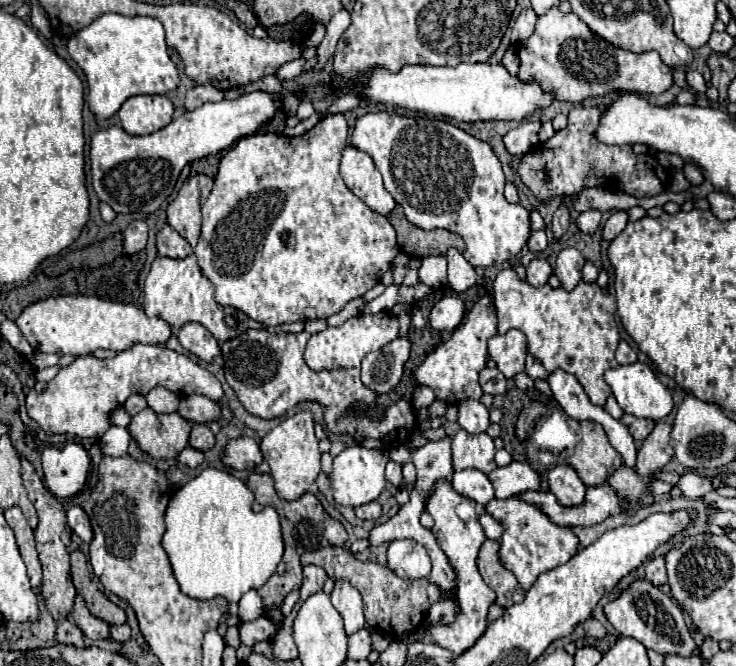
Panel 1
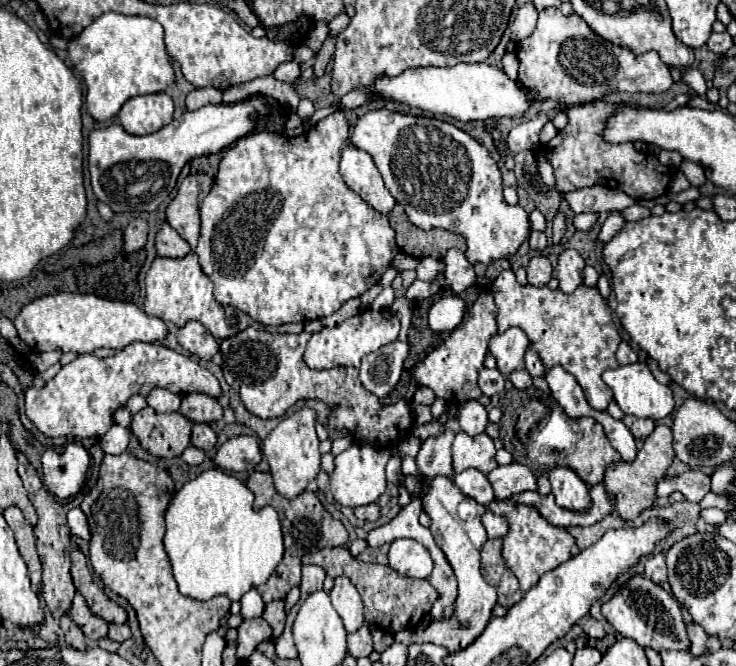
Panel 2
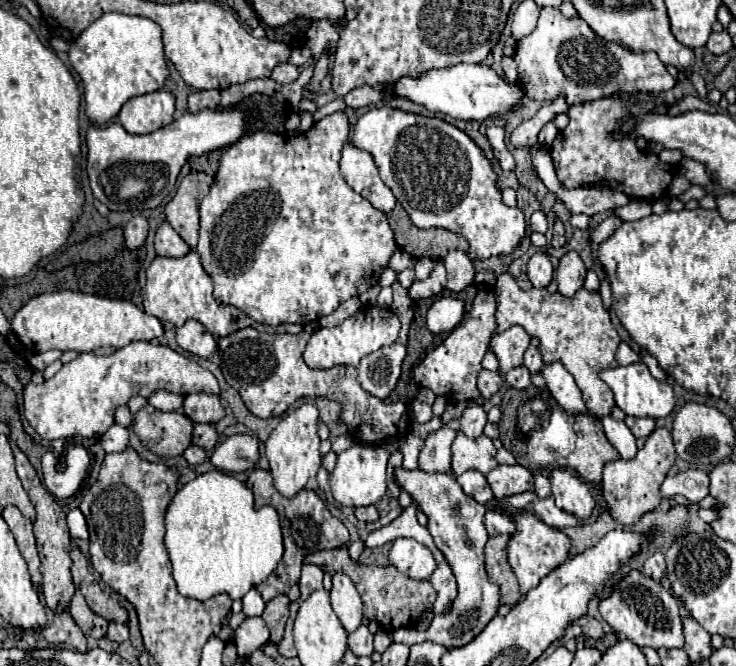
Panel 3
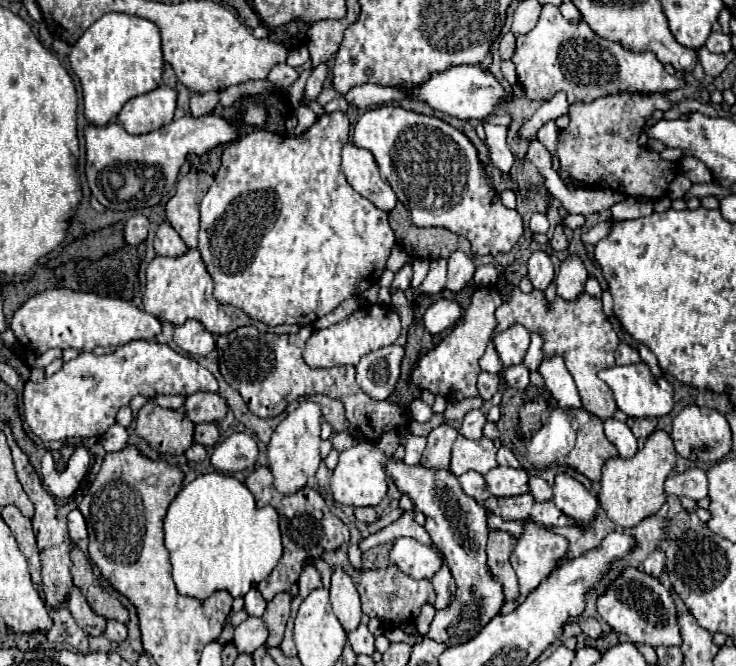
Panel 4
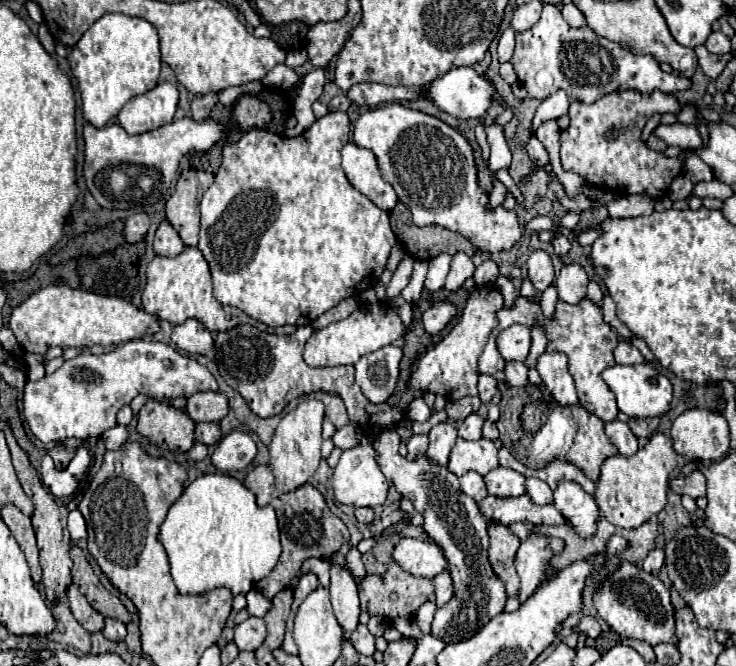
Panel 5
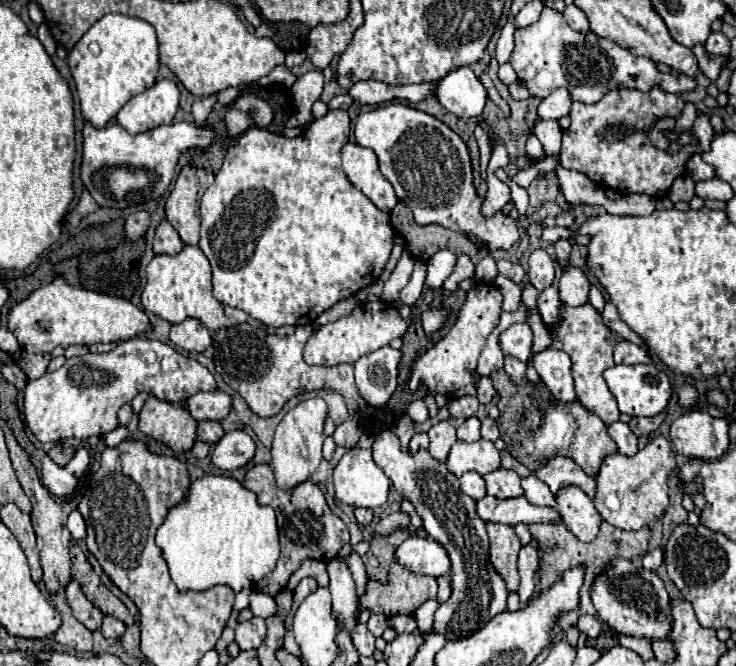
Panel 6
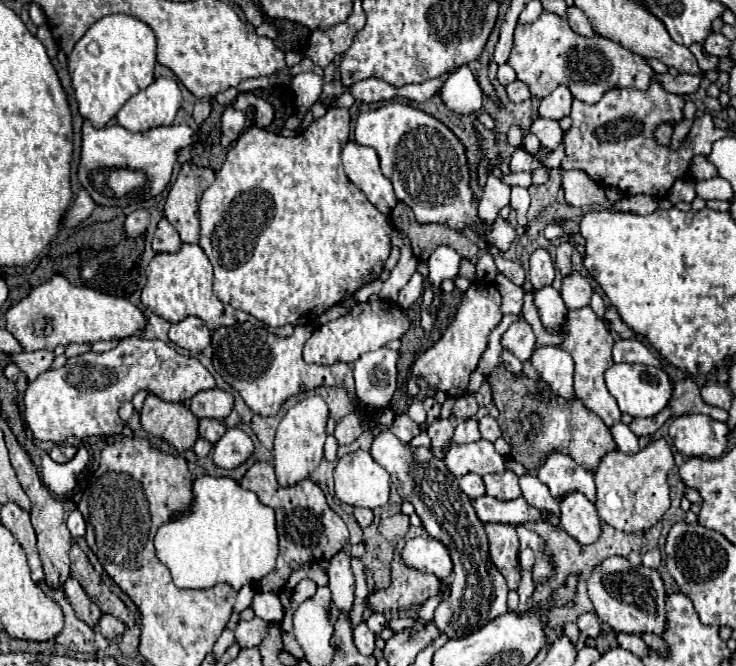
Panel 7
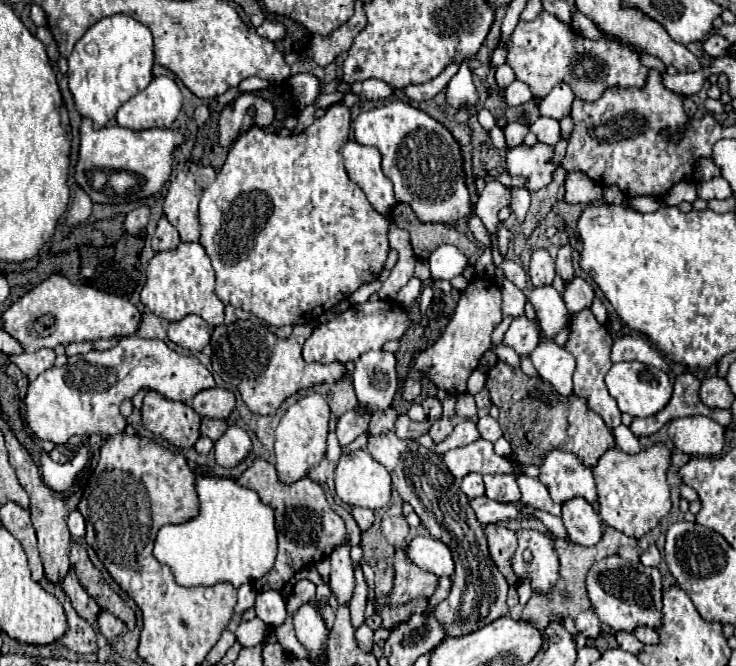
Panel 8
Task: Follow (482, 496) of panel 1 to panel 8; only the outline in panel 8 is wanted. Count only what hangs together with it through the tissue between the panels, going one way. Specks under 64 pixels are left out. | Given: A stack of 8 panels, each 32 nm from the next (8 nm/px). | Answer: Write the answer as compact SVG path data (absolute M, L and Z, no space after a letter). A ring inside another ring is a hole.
M468 474L462 478L460 482L460 490L468 496L468 498L478 498L484 494L484 482L480 474Z

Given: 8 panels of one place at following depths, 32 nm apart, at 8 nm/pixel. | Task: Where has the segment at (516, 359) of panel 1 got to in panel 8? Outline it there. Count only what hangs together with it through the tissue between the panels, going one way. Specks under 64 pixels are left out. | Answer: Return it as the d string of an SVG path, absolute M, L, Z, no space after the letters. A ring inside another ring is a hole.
M518 316L512 320L510 328L504 334L504 342L508 346L512 346L520 356L530 354L536 344L540 340L540 332L538 332L538 324L528 320L526 316Z

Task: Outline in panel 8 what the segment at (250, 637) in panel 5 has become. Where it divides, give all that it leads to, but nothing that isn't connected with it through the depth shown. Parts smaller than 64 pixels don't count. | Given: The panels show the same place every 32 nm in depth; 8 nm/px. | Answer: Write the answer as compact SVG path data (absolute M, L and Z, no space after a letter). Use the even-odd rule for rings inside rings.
M254 618L250 622L242 622L236 630L236 640L242 644L242 646L256 646L264 640L268 628L266 624L260 620L260 618Z

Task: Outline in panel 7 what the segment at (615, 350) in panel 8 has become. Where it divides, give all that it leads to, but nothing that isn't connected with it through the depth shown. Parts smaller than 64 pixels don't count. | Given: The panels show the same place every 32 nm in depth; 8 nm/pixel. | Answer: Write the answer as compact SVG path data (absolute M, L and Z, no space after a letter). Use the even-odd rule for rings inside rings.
M620 338L616 344L614 344L614 362L640 362L640 364L652 364L652 366L662 366L662 360L658 358L658 354L646 344L642 342L640 338L632 340L624 340Z

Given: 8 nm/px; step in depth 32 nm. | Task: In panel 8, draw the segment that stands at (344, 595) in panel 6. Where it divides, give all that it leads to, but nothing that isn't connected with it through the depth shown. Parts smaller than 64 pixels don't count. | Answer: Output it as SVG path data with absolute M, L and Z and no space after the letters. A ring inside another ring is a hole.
M342 542L330 554L332 574L330 574L330 588L338 598L338 604L348 604L354 588L354 568L350 562L350 542Z

